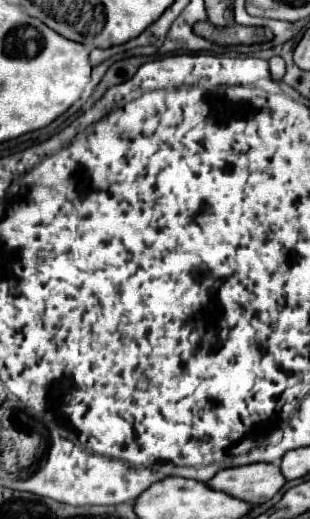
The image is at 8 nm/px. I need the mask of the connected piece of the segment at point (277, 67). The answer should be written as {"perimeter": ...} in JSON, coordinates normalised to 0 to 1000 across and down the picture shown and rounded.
{"perimeter":[[[900,108],[874,112],[868,116],[868,135],[874,135],[874,146],[887,154],[906,154],[919,146],[919,119],[913,119],[913,112],[900,112]]]}

